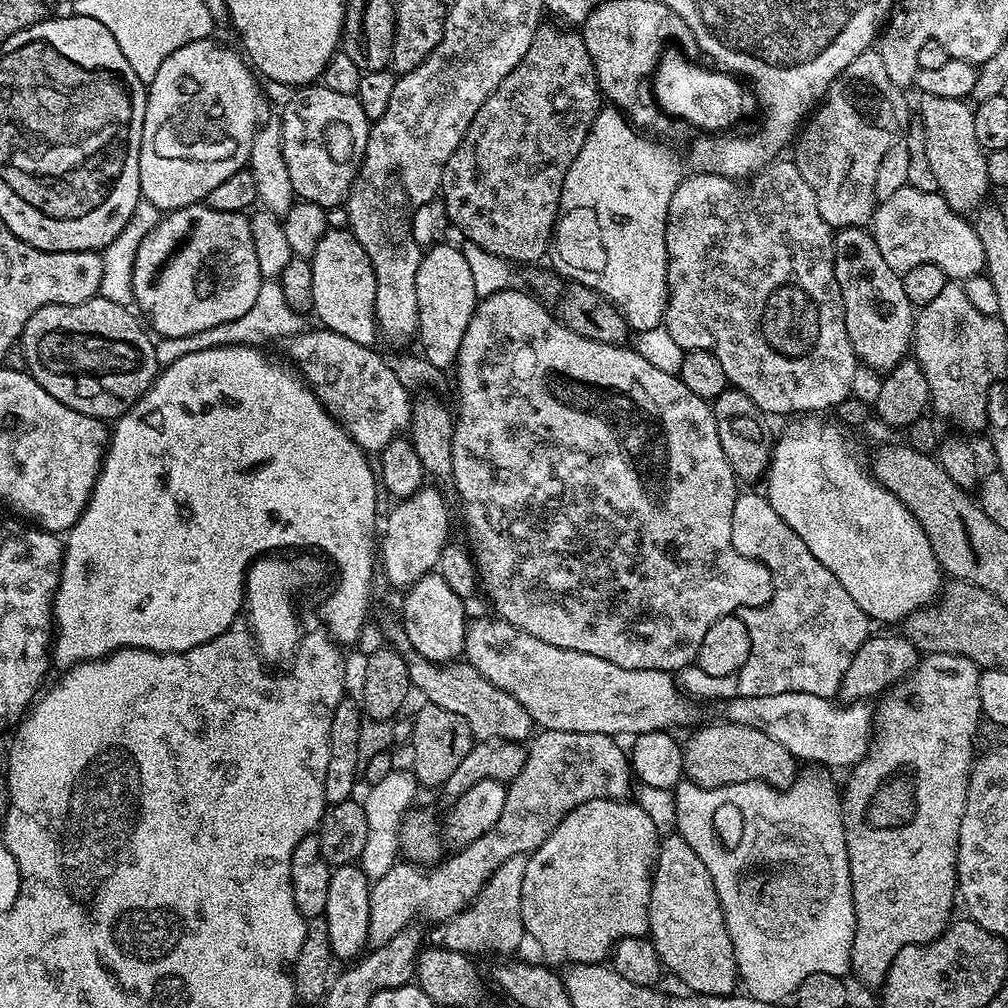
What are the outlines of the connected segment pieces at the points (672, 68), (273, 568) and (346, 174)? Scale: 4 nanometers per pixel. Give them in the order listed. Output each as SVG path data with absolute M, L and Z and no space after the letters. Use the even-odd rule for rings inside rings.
M669 45L660 55L653 72L652 89L656 104L673 119L680 118L708 134L729 131L744 112L743 84L735 75L714 68L702 68L677 45Z
M257 557L249 564L245 576L246 618L256 639L257 651L269 665L289 663L295 655L302 631L294 608L294 594L322 572L321 566L312 558L286 560L278 557Z
M300 86L293 92L284 104L284 113L278 116L292 191L305 204L317 204L325 210L341 207L360 173L370 121L355 95L340 94L325 86Z

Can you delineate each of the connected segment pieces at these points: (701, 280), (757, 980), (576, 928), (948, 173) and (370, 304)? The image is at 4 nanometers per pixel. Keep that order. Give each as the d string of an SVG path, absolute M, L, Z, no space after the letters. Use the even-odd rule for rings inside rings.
M777 159L755 176L743 180L731 180L729 176L701 171L692 174L696 176L685 175L681 179L670 198L670 210L666 218L668 305L664 308L662 324L670 330L670 335L674 337L674 342L678 342L678 346L714 354L714 358L722 362L722 370L726 370L729 385L746 393L760 407L761 412L791 417L793 414L820 414L825 411L823 408L835 409L843 400L851 397L858 361L846 334L842 294L838 290L838 278L834 278L834 230L822 218L822 214L818 214L818 198L814 198L814 190L810 190L806 178L798 174L798 166L791 159L783 159Z
M808 770L803 774L797 775L793 779L792 784L786 789L772 788L769 784L764 784L761 780L751 780L750 782L742 782L741 784L731 784L730 786L722 786L721 788L703 788L697 784L692 783L691 780L684 778L680 783L676 785L674 789L674 795L676 795L676 828L675 831L682 838L686 838L686 842L690 842L690 847L694 850L694 854L698 854L698 858L702 858L702 863L706 865L706 870L710 870L710 878L714 878L714 890L718 890L718 898L720 899L720 905L724 911L724 917L726 918L726 926L730 930L730 942L734 946L734 958L736 959L736 970L738 973L739 983L742 985L743 991L747 995L752 996L758 1002L770 1002L773 1006L779 1005L779 1000L784 1000L791 997L798 990L798 986L806 979L810 978L810 974L817 972L818 974L834 974L835 976L844 978L849 975L850 965L852 963L852 943L854 942L854 936L856 934L856 915L854 914L854 906L852 905L852 882L850 880L850 866L848 865L848 851L846 850L846 838L844 837L844 818L841 812L841 797L832 789L832 784L823 776L825 773L820 770ZM723 804L733 804L734 807L740 811L740 829L736 832L736 837L733 838L729 844L723 844L716 835L720 832L720 807Z
M598 798L590 802L582 802L534 850L526 862L526 874L522 874L522 922L524 931L540 947L540 952L545 956L543 959L552 966L571 966L574 964L598 964L609 959L610 953L615 948L617 942L627 936L644 936L648 931L648 907L650 906L650 890L652 889L652 873L656 866L656 849L658 847L658 835L656 836L656 824L652 821L652 816L640 804L631 804L631 799L607 800Z
M921 95L919 99L918 115L926 130L926 155L938 177L939 193L955 212L975 213L987 201L984 199L990 193L990 185L986 174L986 153L974 135L973 105L958 98Z
M329 227L318 242L310 261L313 270L312 308L322 320L321 325L360 345L371 347L378 337L377 283L374 282L374 266L370 266L370 258L366 250L362 250L358 238L354 238L347 227Z

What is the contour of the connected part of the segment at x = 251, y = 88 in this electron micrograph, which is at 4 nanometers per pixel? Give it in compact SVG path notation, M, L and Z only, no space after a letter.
M215 39L190 41L172 54L166 57L151 83L147 85L148 101L146 102L146 114L142 126L142 142L140 143L140 195L149 200L161 213L173 212L176 208L185 208L191 204L199 205L204 202L212 190L225 182L236 171L243 169L248 162L250 146L254 142L254 136L258 127L256 115L260 112L260 92L256 89L258 76L250 67L249 61L235 47L227 48L224 44L215 44Z

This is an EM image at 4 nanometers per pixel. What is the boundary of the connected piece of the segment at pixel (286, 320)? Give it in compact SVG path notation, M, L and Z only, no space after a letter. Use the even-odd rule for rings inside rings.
M266 280L261 283L261 291L254 305L250 306L250 310L242 318L235 319L234 322L223 323L222 326L211 327L210 330L204 330L196 335L161 337L155 343L156 362L157 365L164 367L198 350L220 348L222 345L258 346L266 338L290 338L307 329L308 324L304 319L306 318L301 313L288 306L279 281Z

